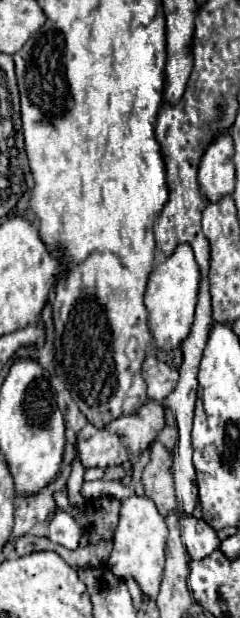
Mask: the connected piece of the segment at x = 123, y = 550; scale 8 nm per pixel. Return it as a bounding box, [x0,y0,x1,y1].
[110,497,166,599]

